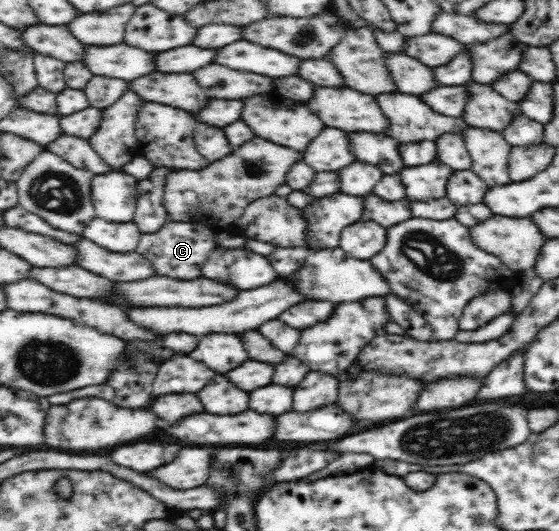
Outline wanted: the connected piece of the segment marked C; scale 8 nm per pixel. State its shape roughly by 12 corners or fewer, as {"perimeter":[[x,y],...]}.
{"perimeter":[[169,222],[142,234],[136,252],[154,272],[202,276],[218,246],[203,223]]}

